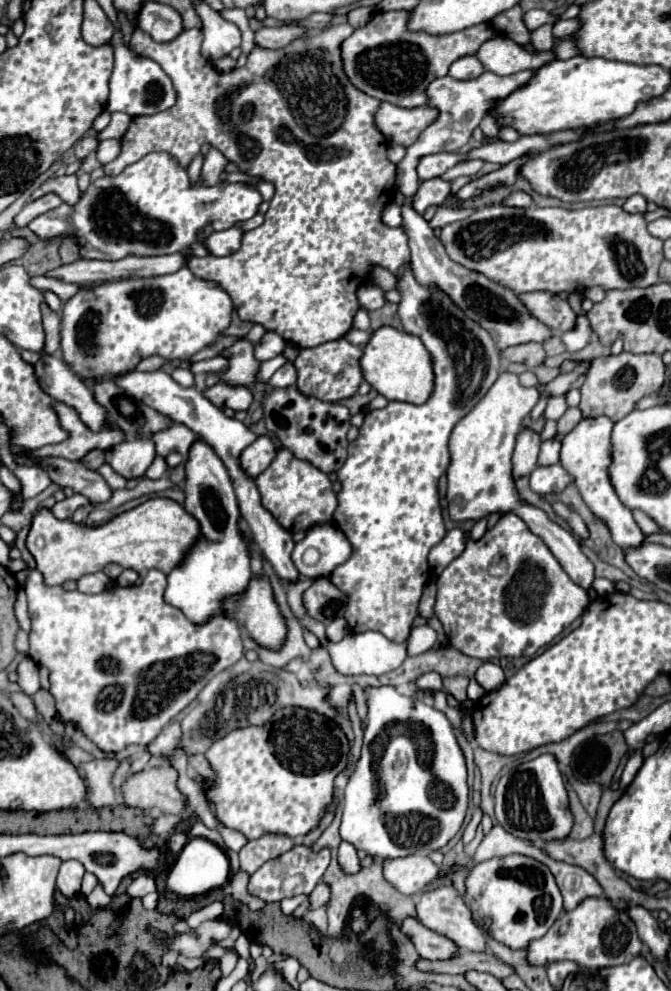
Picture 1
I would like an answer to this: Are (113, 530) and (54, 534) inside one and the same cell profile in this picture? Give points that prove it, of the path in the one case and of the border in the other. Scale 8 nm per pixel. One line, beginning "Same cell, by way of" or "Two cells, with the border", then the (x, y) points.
Same cell, by way of (104, 532), (65, 531), (52, 529)

